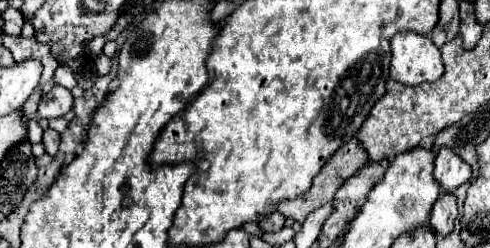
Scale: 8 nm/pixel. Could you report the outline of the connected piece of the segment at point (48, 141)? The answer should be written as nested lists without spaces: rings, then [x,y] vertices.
[[[48,128],[48,130],[44,132],[42,144],[46,146],[46,152],[48,152],[50,156],[56,156],[56,154],[58,154],[58,146],[60,146],[60,134],[58,134],[56,130]]]

